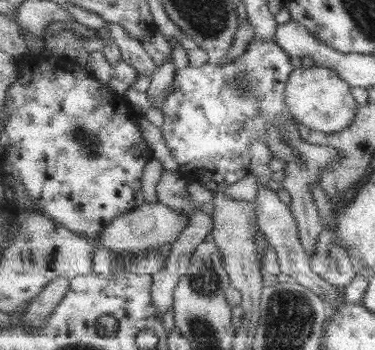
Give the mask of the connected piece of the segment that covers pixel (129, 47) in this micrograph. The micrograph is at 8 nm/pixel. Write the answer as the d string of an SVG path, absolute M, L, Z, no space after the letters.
M112 23L107 24L108 36L112 36L115 43L121 50L123 60L130 66L134 66L139 74L153 74L159 67L150 53L143 47L141 39L134 38L124 27Z

